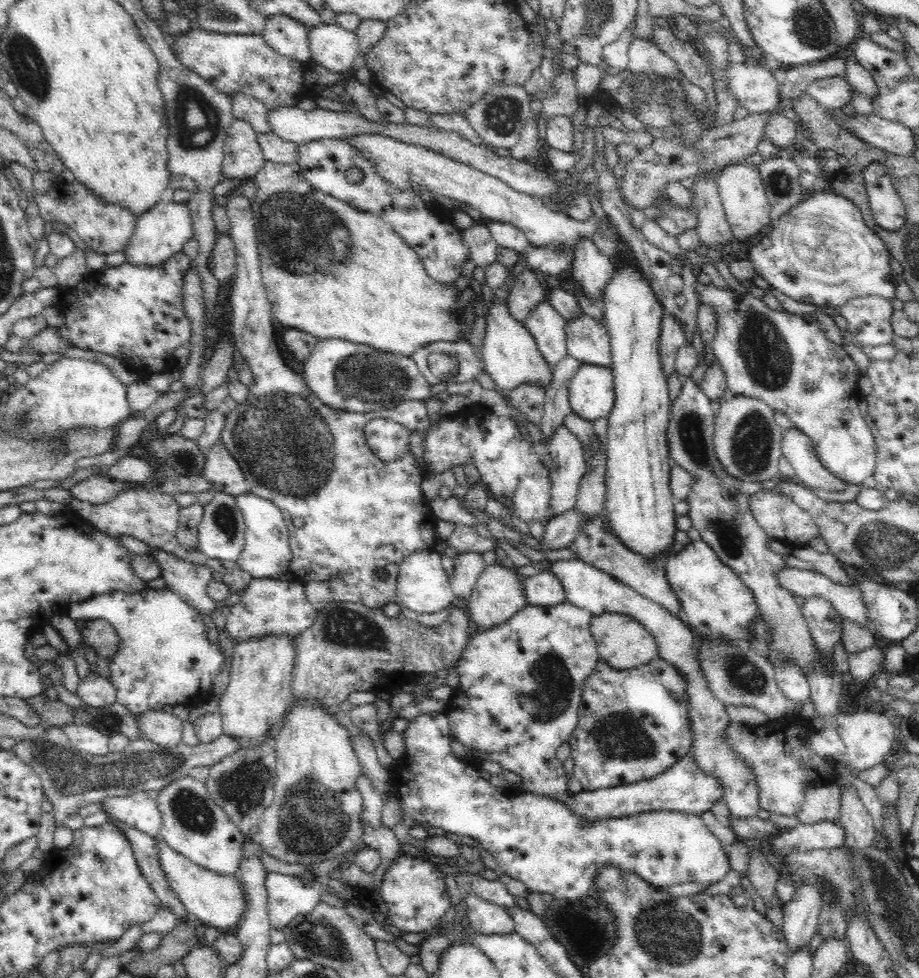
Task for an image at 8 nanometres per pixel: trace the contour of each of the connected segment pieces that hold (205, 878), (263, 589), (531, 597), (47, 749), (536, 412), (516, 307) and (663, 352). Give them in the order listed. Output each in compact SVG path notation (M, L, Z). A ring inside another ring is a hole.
M159 835L155 838L154 845L158 849L160 869L168 880L168 887L178 895L186 912L218 930L233 931L244 912L244 893L242 893L242 883L238 880L238 875L222 876L194 864L183 854L176 852Z
M253 578L238 604L222 608L226 617L226 635L232 644L248 638L262 638L268 634L297 637L310 628L317 617L316 609L308 601L302 584L283 579Z
M546 570L524 580L524 595L532 606L554 606L566 601L561 581Z
M50 726L38 738L13 739L12 751L16 757L40 777L44 796L54 807L54 828L61 841L65 836L66 820L79 814L82 807L104 802L106 798L114 796L128 796L138 790L159 791L170 782L189 775L194 767L212 766L241 747L241 742L235 736L222 733L212 742L198 743L193 747L182 742L177 747L164 748L151 740L138 739L130 741L123 753L92 756L76 750L61 727Z
M528 382L528 384L520 384L509 391L511 396L511 404L520 412L526 414L526 418L534 424L540 424L544 414L546 386Z
M527 268L518 273L506 300L512 318L518 320L518 323L524 324L534 308L545 299L544 294L542 284L536 279L531 269Z
M664 313L662 316L662 330L660 331L659 353L660 362L666 376L670 376L675 370L676 353L687 342L682 323L672 316Z

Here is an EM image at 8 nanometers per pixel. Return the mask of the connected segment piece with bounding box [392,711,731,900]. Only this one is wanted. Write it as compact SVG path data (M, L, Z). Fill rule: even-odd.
M443 711L422 713L420 716L414 717L409 722L408 728L406 728L406 731L403 733L407 751L405 756L401 758L401 762L397 763L397 767L392 773L392 785L396 797L400 799L405 814L411 816L417 822L428 822L430 826L442 828L445 832L470 836L476 839L479 848L486 849L488 852L492 853L498 866L506 875L516 880L521 880L530 891L550 893L553 894L556 899L578 900L595 894L595 882L597 881L595 878L602 867L616 867L616 869L620 869L620 871L632 872L635 875L642 877L642 880L648 882L648 884L659 888L674 884L684 884L686 882L696 882L707 887L711 884L720 882L720 880L722 880L731 869L726 851L723 849L723 846L720 844L720 841L716 836L710 832L706 825L704 825L704 821L700 818L700 814L660 810L640 812L640 814L634 814L634 816L622 816L622 818L607 818L606 816L606 818L598 818L598 820L590 822L585 818L576 816L574 811L570 810L570 807L568 807L566 803L549 798L548 796L535 795L525 790L518 790L515 793L509 793L504 789L491 785L489 780L484 779L479 775L478 771L467 766L466 760L459 759L458 756L454 755L454 748L450 747L450 735L451 728L449 718Z

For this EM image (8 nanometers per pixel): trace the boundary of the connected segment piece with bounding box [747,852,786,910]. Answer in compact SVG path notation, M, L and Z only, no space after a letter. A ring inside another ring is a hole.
M760 852L751 853L747 876L752 883L752 887L756 889L756 893L760 894L768 908L780 908L782 910L786 902L782 902L776 892L776 883L781 875Z

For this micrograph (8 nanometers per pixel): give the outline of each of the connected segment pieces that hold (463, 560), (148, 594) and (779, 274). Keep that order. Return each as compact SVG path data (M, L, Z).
M462 552L454 558L454 573L449 576L449 582L454 597L468 600L476 587L477 579L487 568L483 554Z
M167 587L132 594L118 591L92 596L71 603L67 614L75 621L104 619L116 629L120 650L108 663L110 679L117 701L134 716L162 710L167 704L194 703L202 693L208 693L228 653L225 645L218 647L210 643L202 616Z
M829 189L824 192L813 192L809 196L805 195L803 201L795 204L788 212L786 212L786 214L783 214L778 218L776 222L778 223L778 226L773 226L774 232L772 232L772 236L774 236L774 242L778 240L780 244L774 244L774 254L750 254L749 256L757 274L766 280L768 290L776 288L780 290L780 292L786 294L786 296L798 300L798 302L813 303L819 307L830 307L835 309L839 306L844 306L850 299L861 296L876 295L890 300L895 297L896 284L888 280L888 276L893 273L890 262L888 261L888 258L891 257L890 253L888 253L888 249L886 249L886 245L884 245L880 236L876 235L876 233L866 225L858 206L856 206L854 202L848 200L848 198L838 196Z

